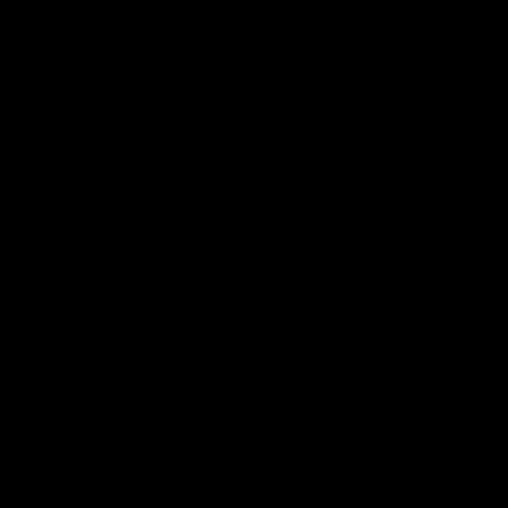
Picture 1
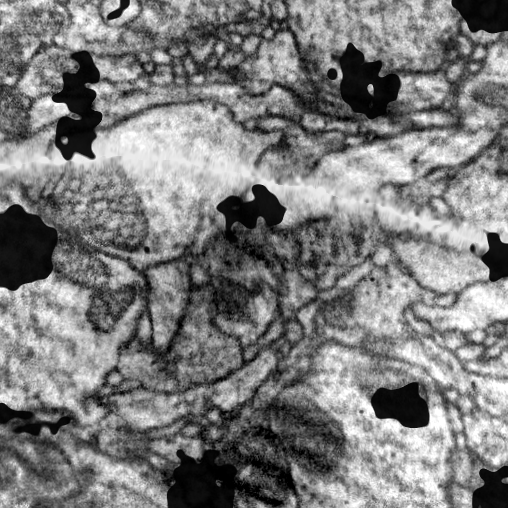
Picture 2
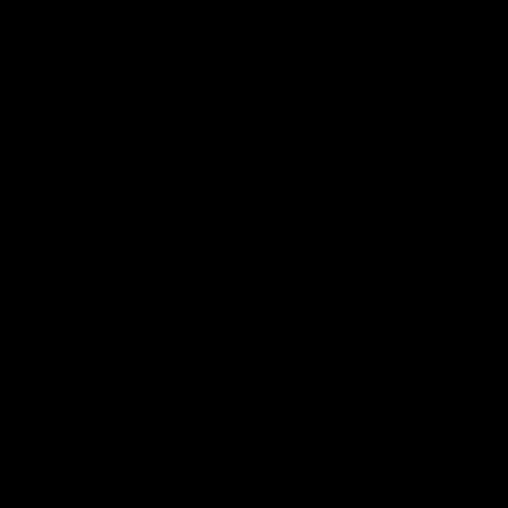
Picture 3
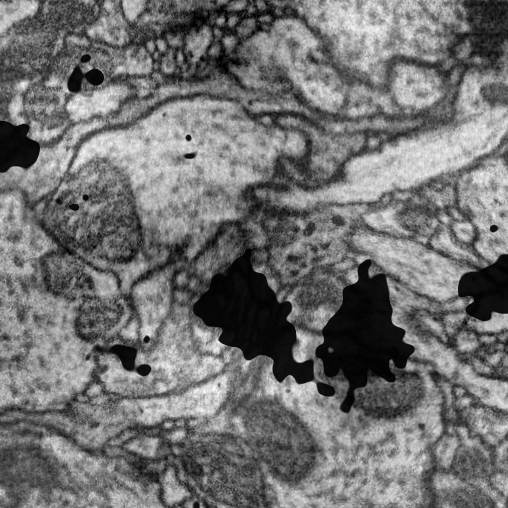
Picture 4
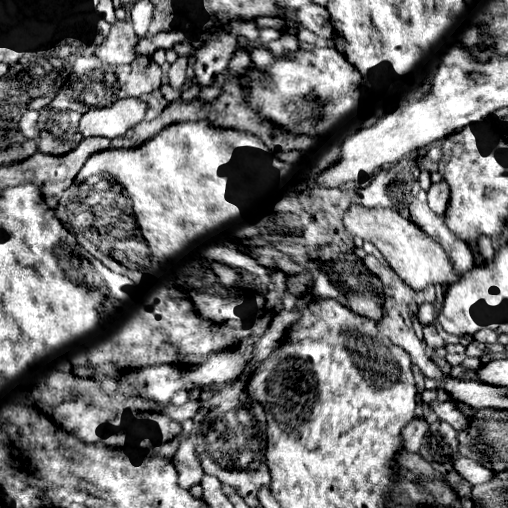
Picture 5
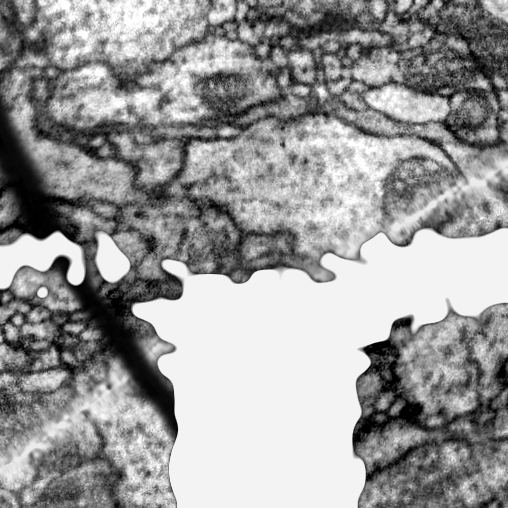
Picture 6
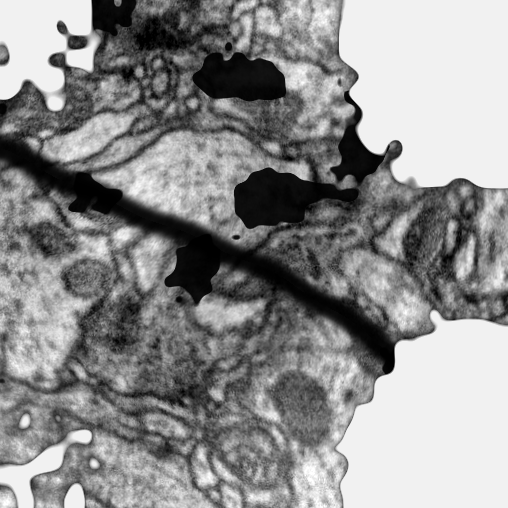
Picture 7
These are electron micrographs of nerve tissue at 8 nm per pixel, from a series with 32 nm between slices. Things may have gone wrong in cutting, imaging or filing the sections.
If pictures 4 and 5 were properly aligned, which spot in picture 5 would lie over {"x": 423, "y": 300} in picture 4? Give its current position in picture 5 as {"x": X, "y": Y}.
{"x": 407, "y": 288}

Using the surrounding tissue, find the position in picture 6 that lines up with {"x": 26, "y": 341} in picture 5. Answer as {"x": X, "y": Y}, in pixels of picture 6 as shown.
{"x": 480, "y": 336}

